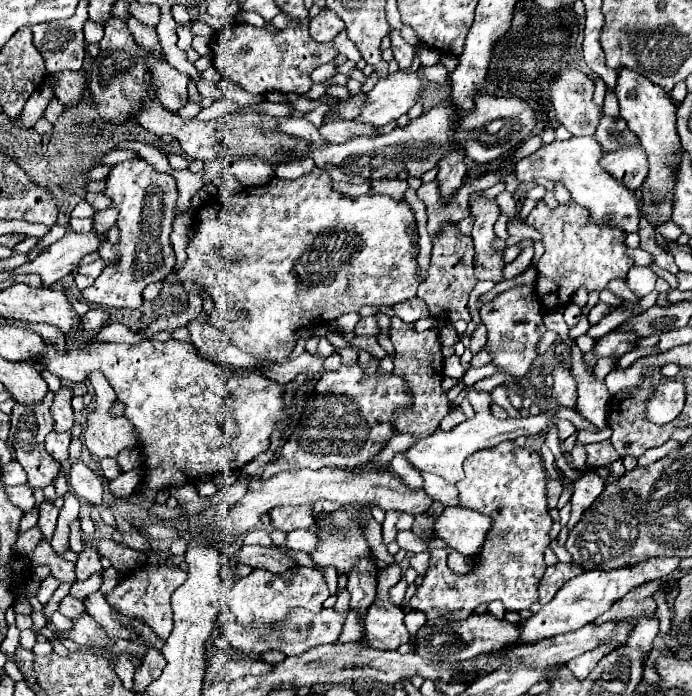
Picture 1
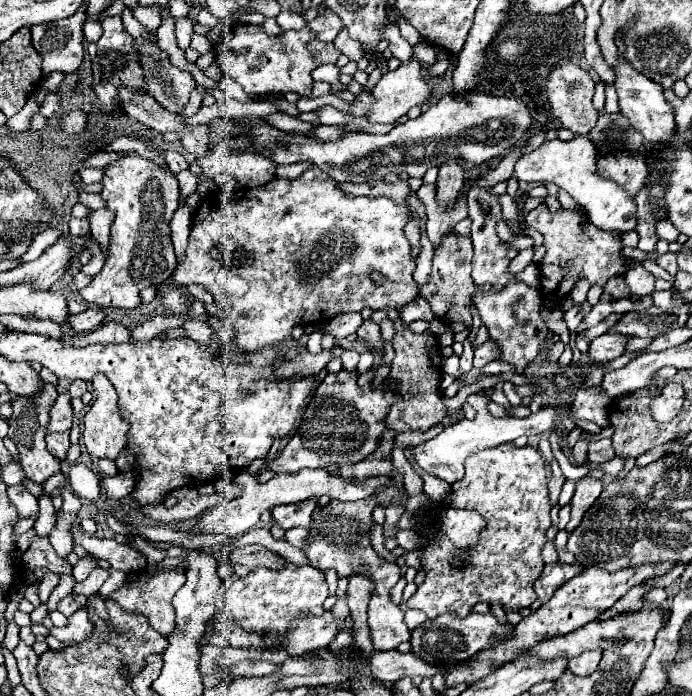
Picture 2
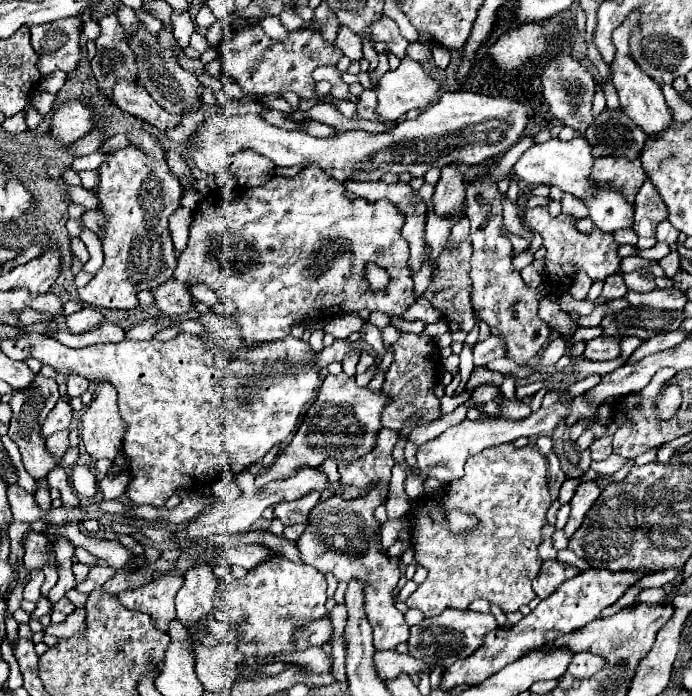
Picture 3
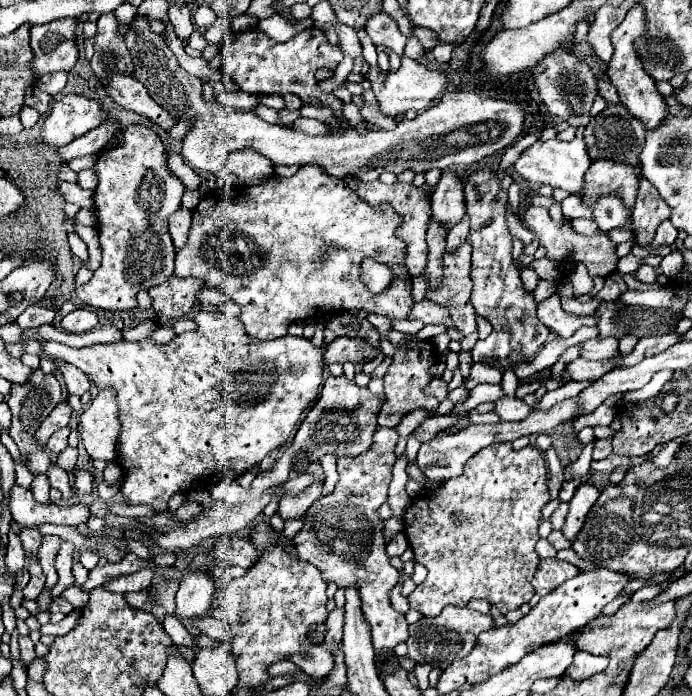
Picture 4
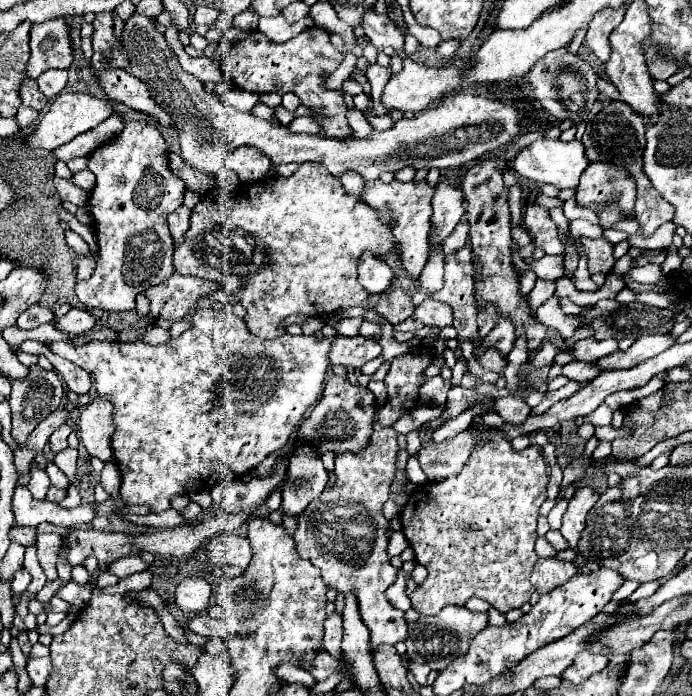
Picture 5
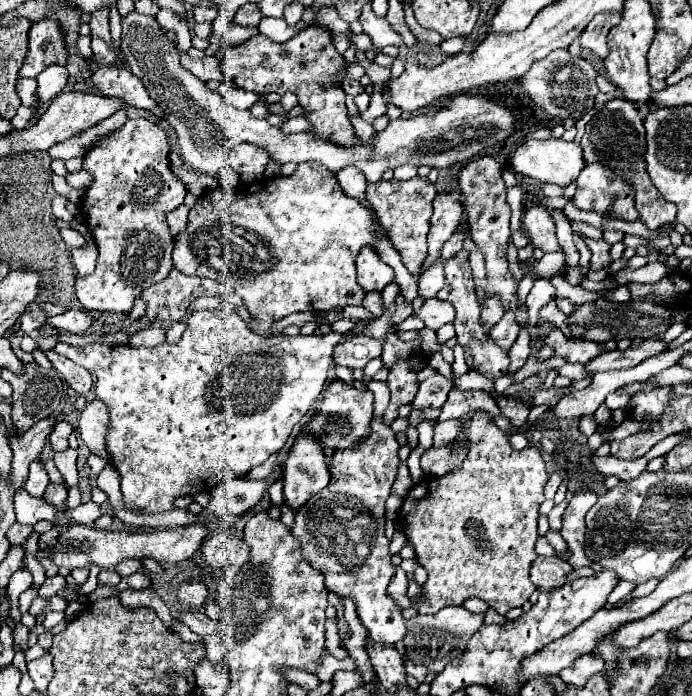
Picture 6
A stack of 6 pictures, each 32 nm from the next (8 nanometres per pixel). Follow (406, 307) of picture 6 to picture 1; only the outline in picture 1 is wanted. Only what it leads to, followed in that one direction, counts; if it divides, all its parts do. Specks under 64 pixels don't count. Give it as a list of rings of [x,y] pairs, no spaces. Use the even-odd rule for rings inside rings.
[[[314,168],[312,172],[300,176],[298,180],[272,178],[266,186],[242,190],[232,196],[232,204],[228,198],[216,198],[216,200],[210,200],[210,204],[204,204],[202,208],[198,208],[196,218],[194,218],[194,234],[192,234],[190,244],[186,248],[188,260],[176,272],[176,276],[178,276],[180,284],[194,282],[194,284],[200,284],[206,288],[206,292],[214,298],[214,306],[216,306],[216,310],[208,316],[208,320],[212,320],[210,324],[216,324],[218,328],[230,330],[232,342],[240,350],[244,350],[256,358],[266,358],[270,362],[282,362],[296,344],[294,330],[298,330],[298,328],[328,324],[330,320],[334,320],[342,314],[358,312],[362,306],[374,306],[374,308],[390,306],[392,308],[392,306],[396,306],[404,300],[412,300],[416,296],[420,278],[416,276],[418,248],[412,244],[412,238],[408,234],[408,226],[412,222],[414,222],[414,212],[410,210],[410,206],[404,200],[396,202],[390,196],[382,196],[382,194],[380,196],[358,196],[358,198],[344,196],[332,188],[332,178],[324,170]]]

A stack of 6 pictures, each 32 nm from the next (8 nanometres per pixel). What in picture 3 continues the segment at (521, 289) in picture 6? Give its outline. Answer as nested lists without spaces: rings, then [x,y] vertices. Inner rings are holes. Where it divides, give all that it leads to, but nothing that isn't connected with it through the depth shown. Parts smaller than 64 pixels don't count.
[[[532,264],[526,266],[523,270],[521,270],[520,276],[529,287],[537,288],[543,281],[540,274]]]

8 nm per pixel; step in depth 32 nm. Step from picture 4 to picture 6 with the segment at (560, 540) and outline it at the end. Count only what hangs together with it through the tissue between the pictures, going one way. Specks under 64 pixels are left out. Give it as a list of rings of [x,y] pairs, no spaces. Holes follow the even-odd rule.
[[[548,531],[545,536],[552,547],[555,549],[556,553],[558,553],[557,556],[560,556],[559,554],[567,551],[567,544],[562,538],[560,532]]]

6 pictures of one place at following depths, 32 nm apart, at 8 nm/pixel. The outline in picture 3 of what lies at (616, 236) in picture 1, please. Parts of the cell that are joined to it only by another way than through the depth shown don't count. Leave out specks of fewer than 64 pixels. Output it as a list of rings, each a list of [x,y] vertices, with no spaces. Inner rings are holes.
[[[538,206],[538,208],[530,208],[524,212],[524,226],[532,232],[538,232],[542,236],[542,246],[548,250],[546,254],[546,264],[550,270],[550,282],[554,292],[552,294],[562,294],[562,290],[572,282],[572,274],[576,274],[580,268],[586,270],[586,274],[592,280],[606,280],[608,276],[618,272],[618,264],[620,258],[616,254],[618,244],[614,242],[612,234],[600,232],[598,228],[594,228],[592,234],[580,234],[574,226],[574,218],[568,214],[560,214],[558,218],[552,218],[548,214],[546,206]]]

